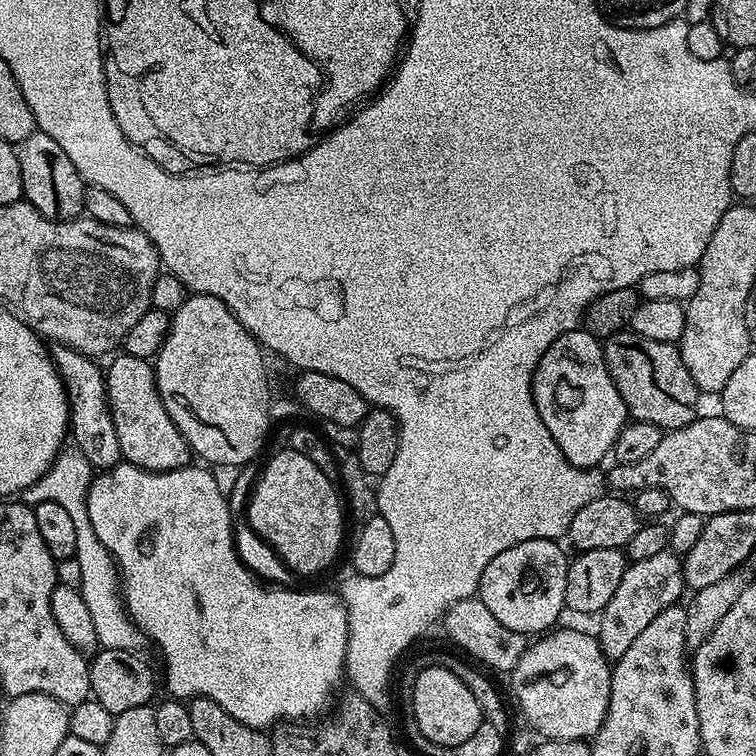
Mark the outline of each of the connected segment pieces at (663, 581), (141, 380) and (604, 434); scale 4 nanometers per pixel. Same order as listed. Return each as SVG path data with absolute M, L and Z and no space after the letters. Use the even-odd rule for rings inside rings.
M669 550L662 554L654 554L651 558L642 558L629 563L626 574L622 574L622 582L618 582L618 590L614 590L614 598L608 612L616 628L618 642L622 642L626 650L634 643L634 638L650 626L651 620L662 610L666 610L686 592L684 583L684 561L677 553Z
M127 354L113 355L111 360L112 365L104 372L104 385L108 387L108 405L114 418L121 457L148 472L189 467L191 460L188 459L193 459L194 453L186 438L182 438L178 426L174 426L174 418L170 418L158 394L155 367L149 361Z
M583 327L562 334L546 349L530 377L538 418L570 463L596 468L616 447L618 434L629 423L628 407L606 370L603 343Z

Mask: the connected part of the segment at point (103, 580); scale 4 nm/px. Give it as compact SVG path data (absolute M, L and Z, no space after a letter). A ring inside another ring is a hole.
M75 446L65 447L56 460L34 482L34 486L24 489L22 493L23 503L35 506L38 502L58 502L70 513L70 519L74 521L74 531L78 533L78 550L75 559L82 569L82 582L79 589L82 598L86 598L86 606L94 621L94 630L98 633L98 645L101 649L126 650L127 652L143 653L146 645L146 637L140 631L140 627L132 621L128 615L122 599L122 577L117 569L116 561L98 542L98 534L90 526L88 517L88 487L92 485L94 469L90 462L86 462L86 454L82 454Z

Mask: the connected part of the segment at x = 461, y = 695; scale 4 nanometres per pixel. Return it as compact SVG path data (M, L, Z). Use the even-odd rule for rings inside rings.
M429 666L422 669L416 674L410 695L412 695L410 716L416 720L422 734L438 746L452 747L466 742L482 722L478 698L470 694L470 686L466 686L462 678L458 678L445 668Z

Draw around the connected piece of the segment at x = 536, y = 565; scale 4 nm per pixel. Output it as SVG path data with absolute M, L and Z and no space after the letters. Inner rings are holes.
M554 540L518 542L518 546L502 550L502 554L482 570L478 599L490 614L494 614L494 618L498 618L498 622L502 622L502 626L506 626L506 630L532 638L555 629L561 623L560 615L566 612L566 574L570 556L560 546Z

